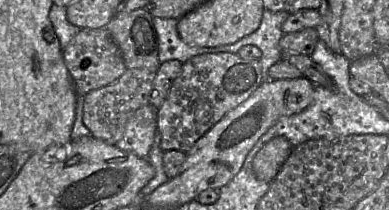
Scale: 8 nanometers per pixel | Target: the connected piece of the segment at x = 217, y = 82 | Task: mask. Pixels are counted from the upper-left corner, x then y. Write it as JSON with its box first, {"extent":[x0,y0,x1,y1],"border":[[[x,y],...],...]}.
{"extent":[157,53,262,153],"border":[[[236,53],[202,54],[182,64],[165,101],[157,110],[160,147],[187,153],[215,123],[244,102],[262,83],[259,60],[244,60]]]}

